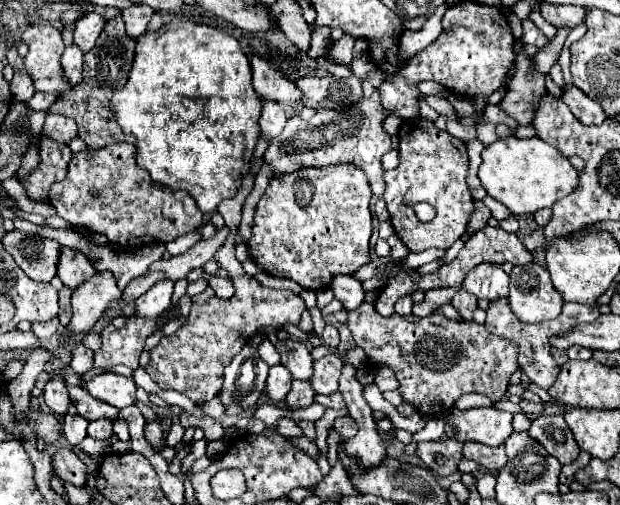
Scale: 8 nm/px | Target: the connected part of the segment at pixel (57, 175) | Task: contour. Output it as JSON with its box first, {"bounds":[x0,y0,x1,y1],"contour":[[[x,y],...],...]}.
{"bounds":[22,137,72,201],"contour":[[[42,137],[40,143],[40,165],[38,169],[22,183],[32,201],[48,199],[48,189],[52,183],[62,181],[68,171],[72,151],[68,145]]]}

